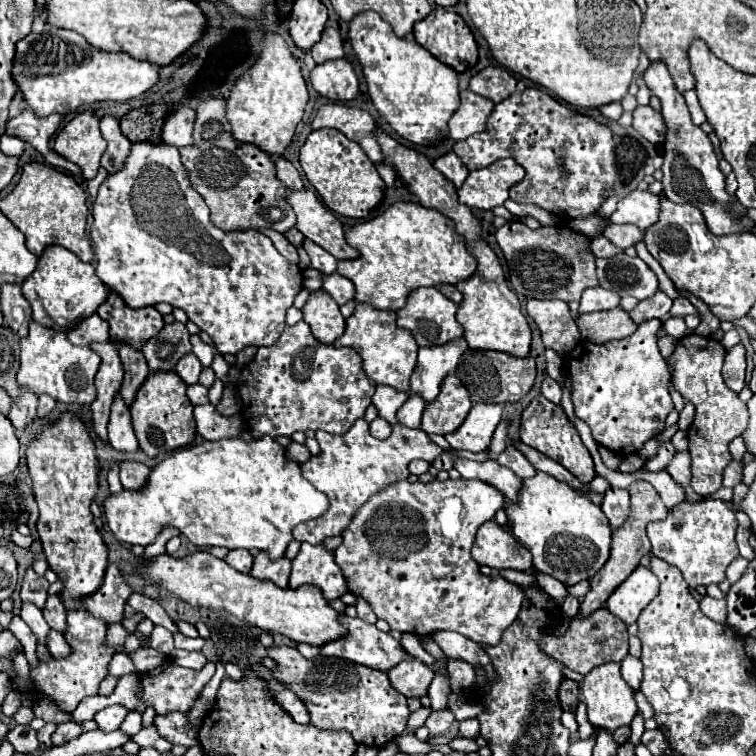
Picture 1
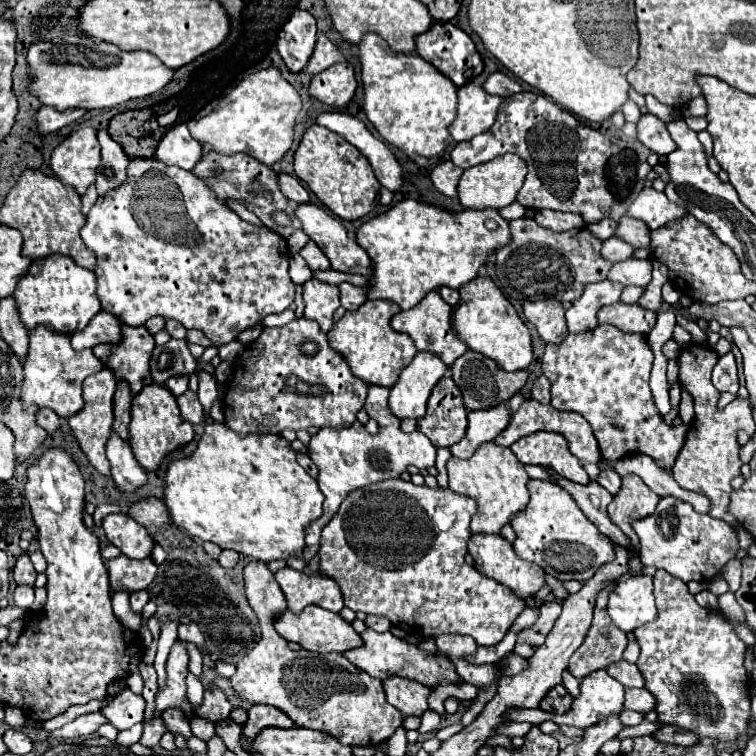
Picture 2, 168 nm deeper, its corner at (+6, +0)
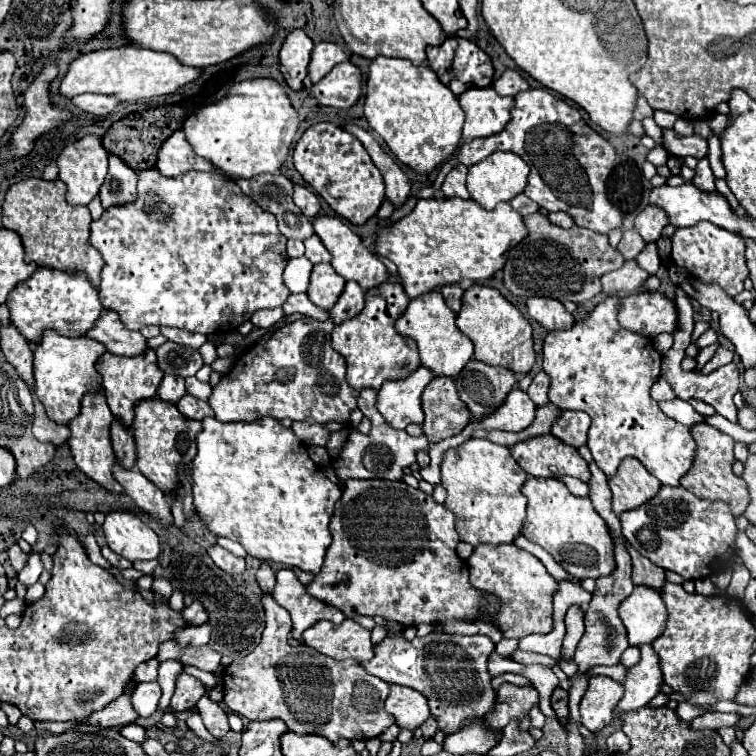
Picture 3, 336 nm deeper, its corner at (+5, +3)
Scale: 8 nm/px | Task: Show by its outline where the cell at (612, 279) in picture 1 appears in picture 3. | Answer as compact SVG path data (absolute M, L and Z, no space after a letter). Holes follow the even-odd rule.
M655 243L645 245L645 249L637 255L637 259L635 259L635 261L637 261L637 265L639 265L643 271L647 271L649 275L655 275L655 273L657 273L657 269L659 269L659 265L661 265L657 245L655 245Z

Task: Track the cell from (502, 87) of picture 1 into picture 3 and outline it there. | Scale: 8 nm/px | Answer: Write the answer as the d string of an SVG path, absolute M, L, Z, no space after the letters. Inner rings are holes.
M507 69L499 79L495 79L491 83L491 87L499 93L499 95L517 95L519 91L527 91L529 85L527 81L517 73L517 71L511 71Z

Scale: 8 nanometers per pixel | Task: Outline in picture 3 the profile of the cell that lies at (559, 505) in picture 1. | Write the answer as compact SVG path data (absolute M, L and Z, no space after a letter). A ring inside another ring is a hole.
M529 477L523 485L523 495L527 497L527 517L523 523L523 537L541 545L553 559L573 577L601 577L615 569L613 559L613 539L607 531L607 523L593 509L589 497L577 497L559 479Z

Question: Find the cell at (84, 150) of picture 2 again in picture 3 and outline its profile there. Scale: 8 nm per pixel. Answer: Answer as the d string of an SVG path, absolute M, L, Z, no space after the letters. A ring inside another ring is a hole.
M87 135L67 145L57 157L59 179L67 185L67 201L87 205L105 181L107 151L101 147L101 137Z

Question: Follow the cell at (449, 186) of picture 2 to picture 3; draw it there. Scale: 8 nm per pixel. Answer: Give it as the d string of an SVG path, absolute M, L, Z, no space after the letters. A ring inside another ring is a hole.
M457 165L453 167L445 181L443 181L443 193L447 197L461 197L461 199L469 199L469 193L467 193L467 187L465 187L465 177L467 177L467 167L465 165Z

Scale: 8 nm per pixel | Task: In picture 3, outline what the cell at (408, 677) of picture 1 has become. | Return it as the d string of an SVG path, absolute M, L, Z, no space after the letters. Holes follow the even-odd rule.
M391 685L391 693L385 701L385 709L395 717L399 727L415 729L429 717L429 705L425 695L403 685Z

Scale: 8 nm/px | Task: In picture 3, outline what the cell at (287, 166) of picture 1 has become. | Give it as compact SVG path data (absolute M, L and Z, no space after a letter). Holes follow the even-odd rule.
M295 185L293 189L293 201L295 205L307 215L307 217L315 217L319 215L321 211L321 205L319 205L319 199L313 191L309 191L307 187L301 187L301 185Z

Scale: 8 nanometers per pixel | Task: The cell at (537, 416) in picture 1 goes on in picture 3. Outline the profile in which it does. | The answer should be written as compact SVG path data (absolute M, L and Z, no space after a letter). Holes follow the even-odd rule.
M551 433L529 437L509 447L515 461L533 477L563 477L571 475L589 481L591 473L585 459L571 445L561 443Z

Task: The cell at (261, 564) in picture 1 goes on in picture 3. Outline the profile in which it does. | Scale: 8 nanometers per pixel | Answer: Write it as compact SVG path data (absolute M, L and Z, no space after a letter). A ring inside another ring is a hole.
M269 595L261 597L265 631L261 643L243 659L235 659L223 671L225 705L247 719L283 719L289 731L315 733L331 743L339 739L373 739L395 723L385 711L389 685L369 675L357 661L335 661L309 647L291 647L291 617Z

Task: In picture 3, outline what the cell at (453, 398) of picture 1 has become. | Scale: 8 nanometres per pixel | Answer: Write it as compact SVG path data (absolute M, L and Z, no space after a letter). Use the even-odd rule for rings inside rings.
M433 377L421 395L421 405L425 411L423 433L429 443L455 437L469 423L471 413L459 399L455 381L451 377Z

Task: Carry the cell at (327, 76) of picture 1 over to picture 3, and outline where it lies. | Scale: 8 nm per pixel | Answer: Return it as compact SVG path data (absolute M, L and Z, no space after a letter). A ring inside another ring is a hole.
M345 61L333 67L319 83L313 83L311 93L321 105L349 109L361 95L361 71L351 61Z

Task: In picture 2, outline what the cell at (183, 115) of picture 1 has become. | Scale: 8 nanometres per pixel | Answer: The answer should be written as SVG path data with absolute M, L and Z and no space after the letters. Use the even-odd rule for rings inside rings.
M186 124L172 126L168 134L160 140L156 148L156 160L166 166L180 166L184 170L192 170L202 158L202 146L190 136Z

